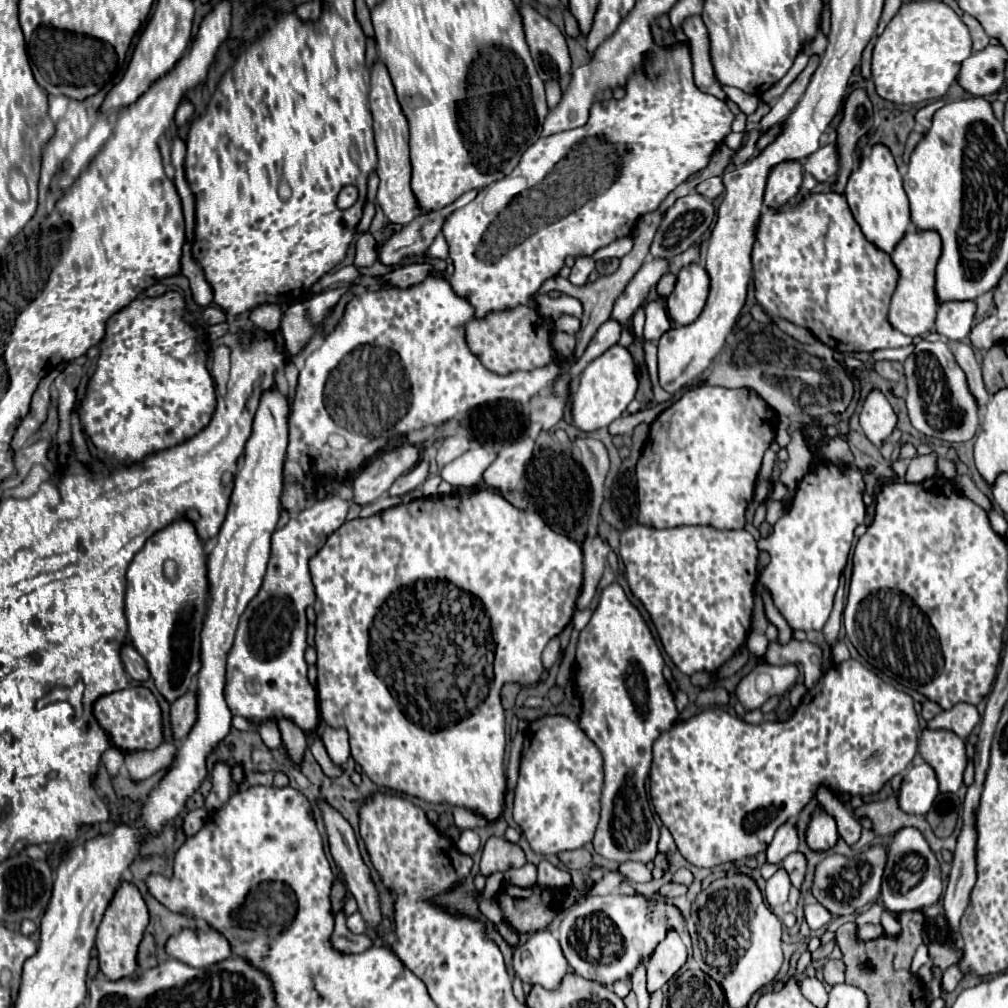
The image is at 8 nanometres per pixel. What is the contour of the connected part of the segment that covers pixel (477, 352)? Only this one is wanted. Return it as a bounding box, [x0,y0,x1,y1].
[465,305,553,375]

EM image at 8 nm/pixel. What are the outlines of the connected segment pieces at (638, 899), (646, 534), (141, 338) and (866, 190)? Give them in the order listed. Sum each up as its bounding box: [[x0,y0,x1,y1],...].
[[559,893,687,985],[619,523,759,675],[81,291,215,463],[845,145,911,255]]

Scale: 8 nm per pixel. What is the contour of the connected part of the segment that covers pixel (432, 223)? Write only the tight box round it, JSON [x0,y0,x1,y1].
[379,189,477,265]

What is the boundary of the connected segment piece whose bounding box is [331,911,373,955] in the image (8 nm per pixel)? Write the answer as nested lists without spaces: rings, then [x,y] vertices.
[[[343,911],[337,915],[335,919],[335,929],[333,929],[333,935],[331,935],[331,945],[343,953],[343,955],[349,955],[349,953],[361,953],[365,949],[369,949],[373,943],[367,935],[353,935],[347,927],[345,927],[345,917],[343,917]]]

